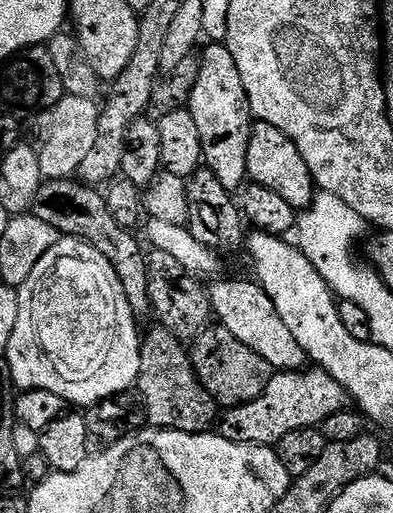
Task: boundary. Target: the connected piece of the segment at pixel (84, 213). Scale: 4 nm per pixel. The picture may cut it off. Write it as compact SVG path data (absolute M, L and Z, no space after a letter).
M76 178L45 181L31 214L39 217L39 221L47 221L47 225L54 227L62 236L82 239L84 243L99 249L99 253L103 253L103 257L111 261L123 285L123 293L127 293L133 316L139 321L145 321L145 318L153 315L146 248L141 248L140 241L133 236L136 234L130 228L119 225L119 221L111 217L111 209L107 209L105 196L96 186Z

